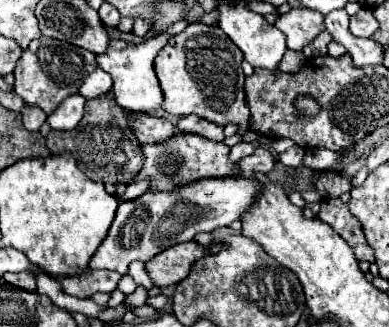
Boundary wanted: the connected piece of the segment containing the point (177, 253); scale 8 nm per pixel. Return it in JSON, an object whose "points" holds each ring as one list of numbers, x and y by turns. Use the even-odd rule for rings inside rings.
{"points":[[196,241,180,243,174,247,168,247,160,255,152,257,146,263,146,271,152,279,152,283,160,289,168,287,168,285,176,285,188,275,192,263,196,263,204,253,206,253,206,247,198,245]]}

